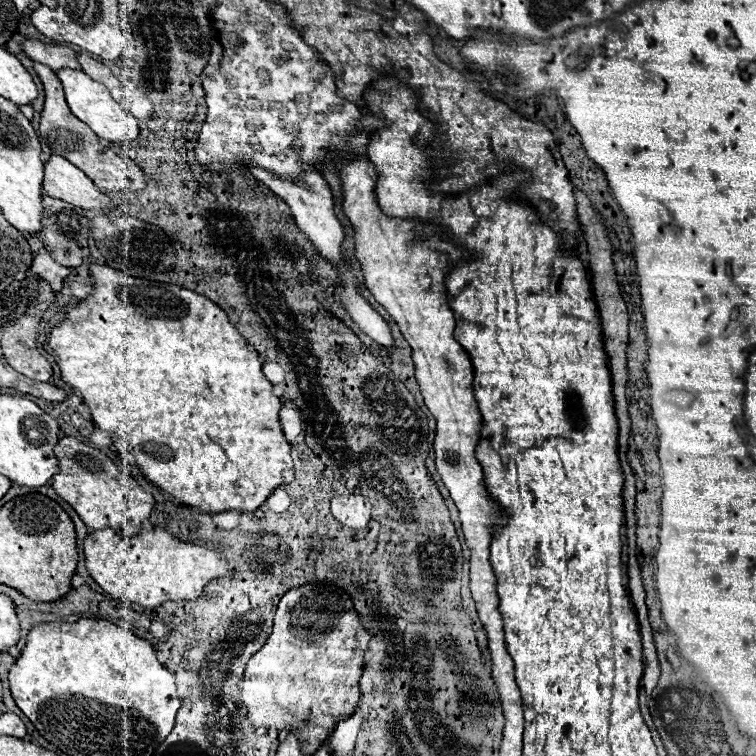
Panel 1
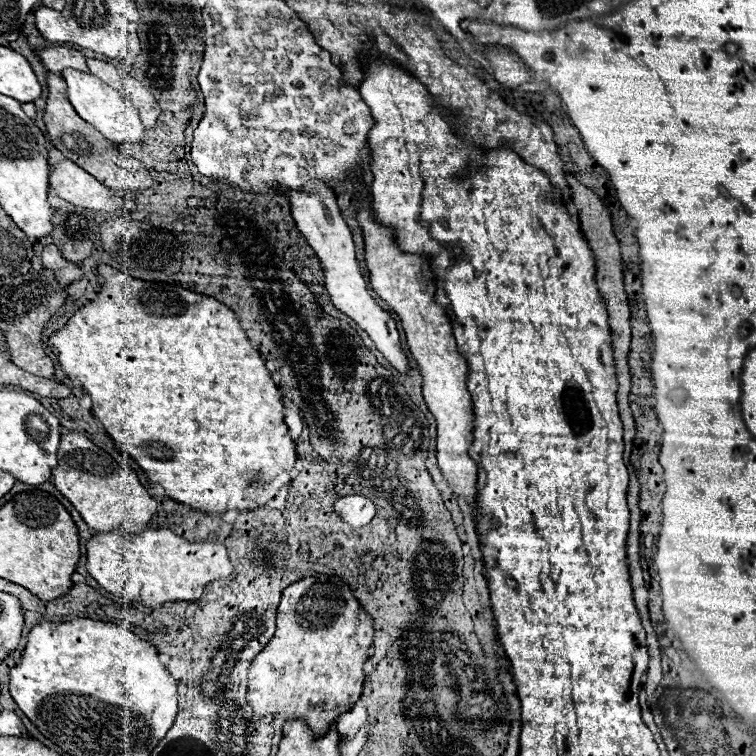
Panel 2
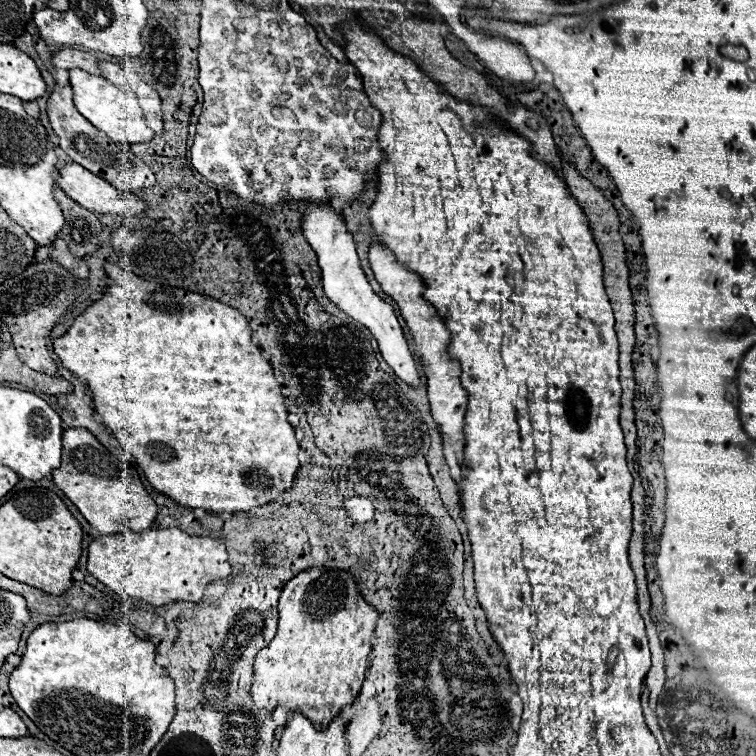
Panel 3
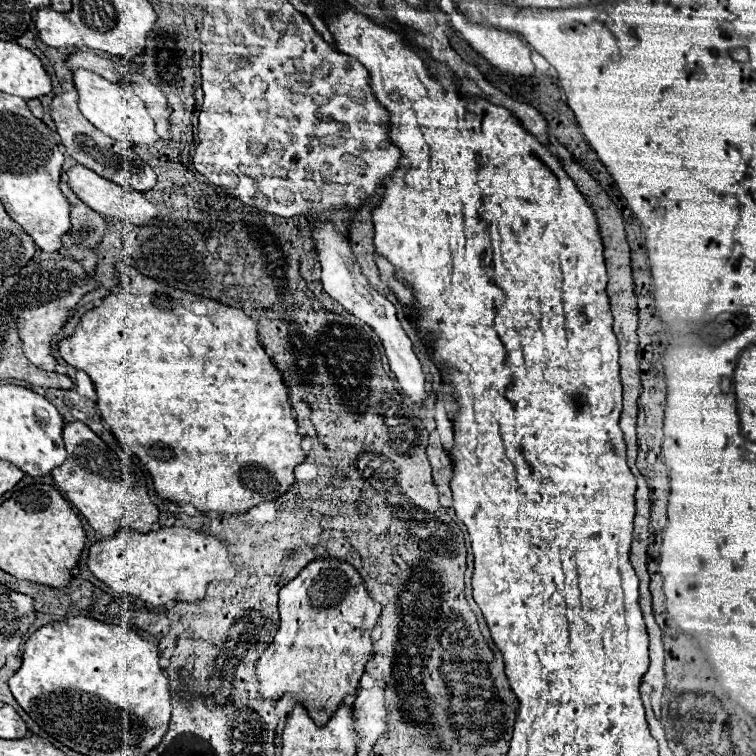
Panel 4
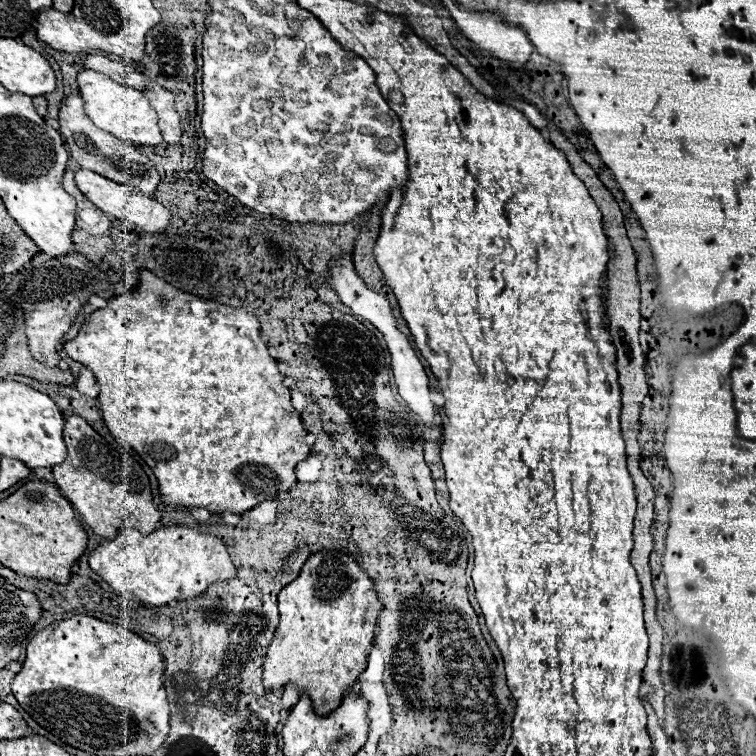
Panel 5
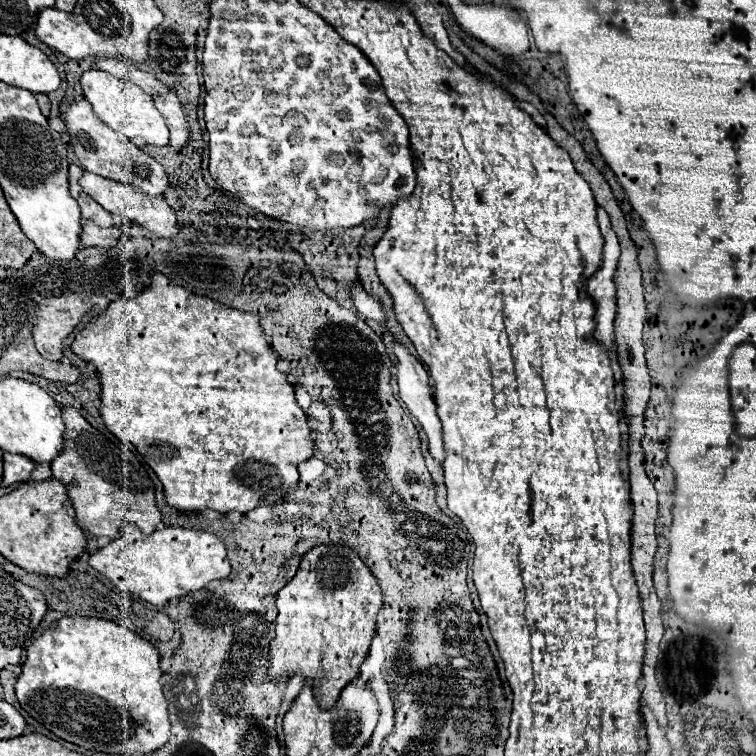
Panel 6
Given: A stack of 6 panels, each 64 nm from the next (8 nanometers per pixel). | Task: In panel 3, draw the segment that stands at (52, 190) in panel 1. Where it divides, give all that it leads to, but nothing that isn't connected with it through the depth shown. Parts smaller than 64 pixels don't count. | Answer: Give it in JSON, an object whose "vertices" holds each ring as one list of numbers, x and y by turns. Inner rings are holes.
{"vertices":[[72,162,58,170,60,176,56,184,80,206,96,214,118,214,124,220,140,218,146,212,146,202,142,202,132,192,118,192,112,184,106,184,100,176]]}

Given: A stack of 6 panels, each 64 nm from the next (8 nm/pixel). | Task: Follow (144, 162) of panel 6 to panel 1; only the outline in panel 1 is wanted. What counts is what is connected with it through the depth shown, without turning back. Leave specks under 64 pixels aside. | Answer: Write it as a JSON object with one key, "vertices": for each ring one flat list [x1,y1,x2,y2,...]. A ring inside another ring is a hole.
{"vertices":[[34,64,36,74,40,76,46,92,46,102,40,118,40,138,60,156,70,160,74,166,78,166,90,180,104,192,114,192,114,190,144,190,146,188,146,176,142,168,130,160,118,156,106,140,98,138,90,126,82,124,68,108,66,98,64,98,64,88,62,82,56,78,56,72,46,68,44,64]]}

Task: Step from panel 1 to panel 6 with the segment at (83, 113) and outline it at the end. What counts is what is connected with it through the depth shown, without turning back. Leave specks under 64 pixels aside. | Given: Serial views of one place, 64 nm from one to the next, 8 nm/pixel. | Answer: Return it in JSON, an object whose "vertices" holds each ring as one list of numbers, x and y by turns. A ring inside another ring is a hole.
{"vertices":[[88,70,80,78,84,98,92,104,94,112,100,116,102,122,106,122,110,128,118,130,122,136,134,140,134,142,144,142,152,146,168,146,170,132,166,128,166,122,162,114,156,108,156,102,150,94,146,94,142,88,132,84,130,80,116,78,108,72,102,70]]}

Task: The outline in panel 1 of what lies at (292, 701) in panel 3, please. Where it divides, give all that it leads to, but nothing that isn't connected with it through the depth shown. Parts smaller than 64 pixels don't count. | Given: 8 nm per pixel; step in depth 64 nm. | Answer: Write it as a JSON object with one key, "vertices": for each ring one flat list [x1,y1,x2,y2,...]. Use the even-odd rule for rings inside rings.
{"vertices":[[312,582,298,588,290,588,276,610,274,630,260,652,256,652,244,672,242,680,242,702,248,708,248,718,254,728,276,728,296,730,300,736,302,750,306,754,316,752,318,746,334,732,336,724,350,714,360,698,360,676,364,664,364,652,368,648,370,634,362,626,358,612,354,610,352,598,338,586,326,582]]}

